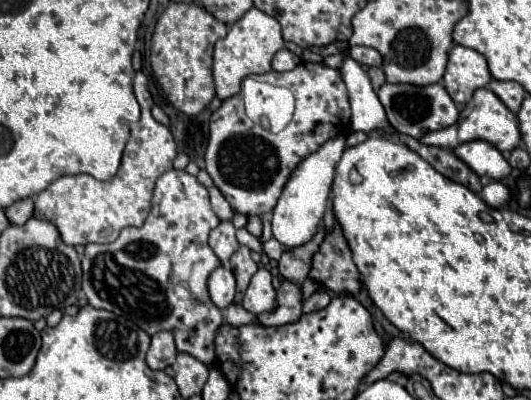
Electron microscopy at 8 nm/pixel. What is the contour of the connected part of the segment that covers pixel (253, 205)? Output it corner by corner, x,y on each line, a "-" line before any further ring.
302,61
292,71
268,71
260,75
260,79
270,85
286,87
294,93
296,111
292,121
284,131
270,133
268,121
262,119
260,125
250,121
244,111
242,95
234,95
212,113
210,137
204,155
206,171
210,173
214,185
222,191
234,211
248,217
272,211
296,165
314,153
322,143
336,135
344,135
350,129
348,91
338,69
330,69
324,63

